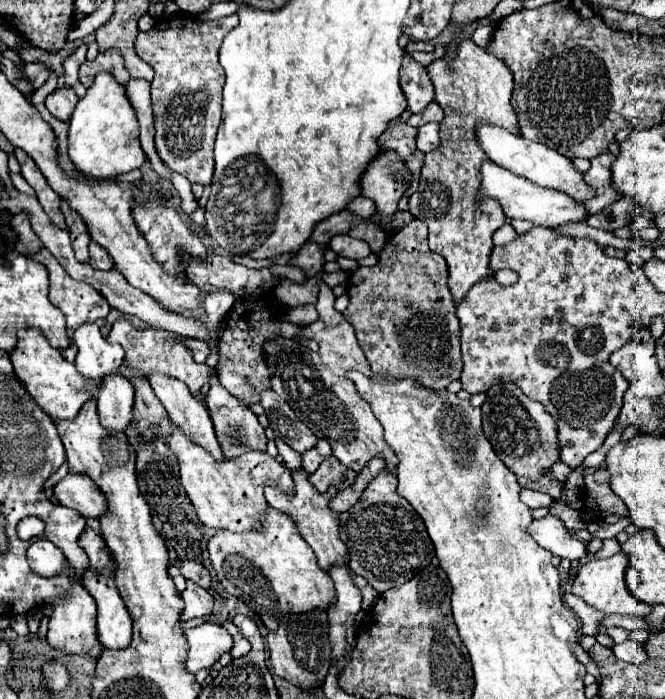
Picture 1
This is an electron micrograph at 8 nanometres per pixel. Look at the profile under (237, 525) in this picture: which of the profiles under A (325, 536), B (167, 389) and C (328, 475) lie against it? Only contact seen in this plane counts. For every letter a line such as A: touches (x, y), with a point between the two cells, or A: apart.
A: touches (278, 487)
B: touches (195, 441)
C: apart

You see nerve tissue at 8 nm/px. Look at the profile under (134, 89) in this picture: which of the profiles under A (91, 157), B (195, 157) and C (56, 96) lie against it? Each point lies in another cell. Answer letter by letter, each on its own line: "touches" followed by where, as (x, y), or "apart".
A: touches (137, 122)
B: touches (153, 129)
C: apart

